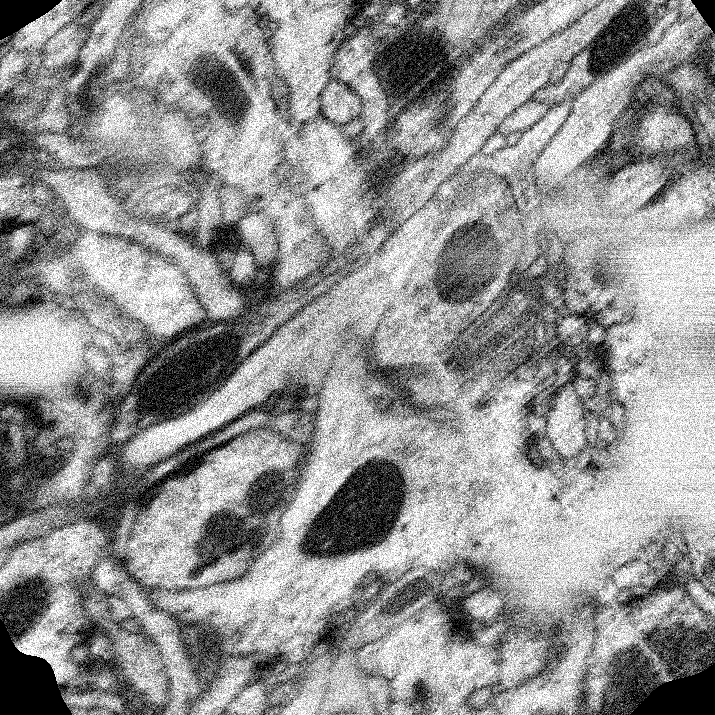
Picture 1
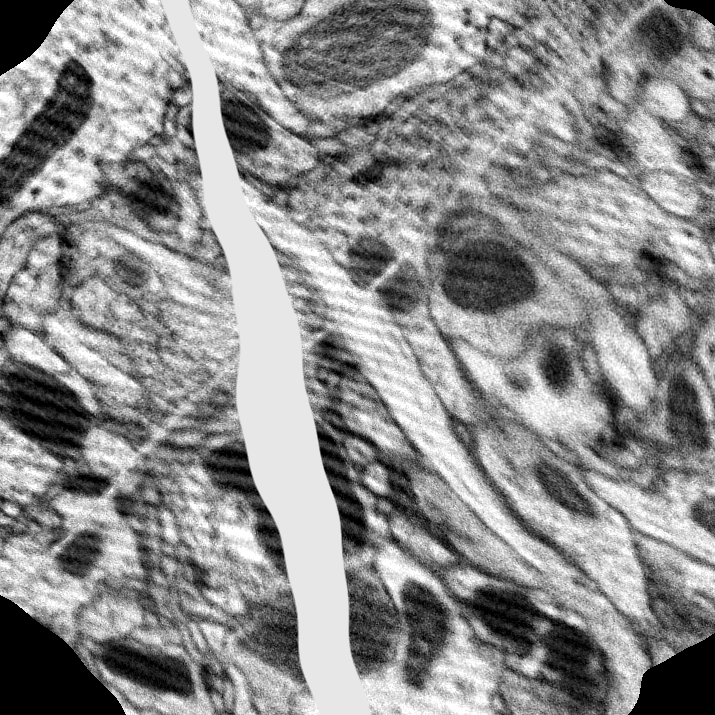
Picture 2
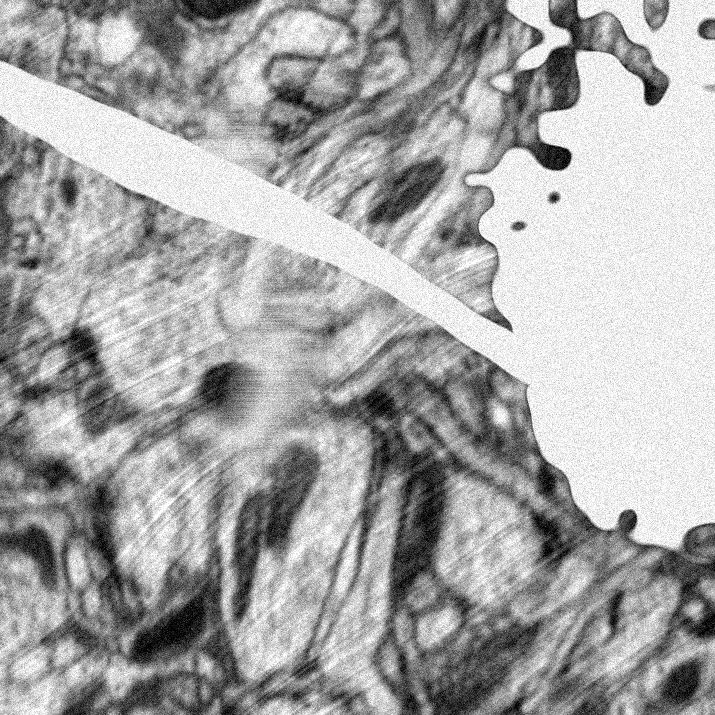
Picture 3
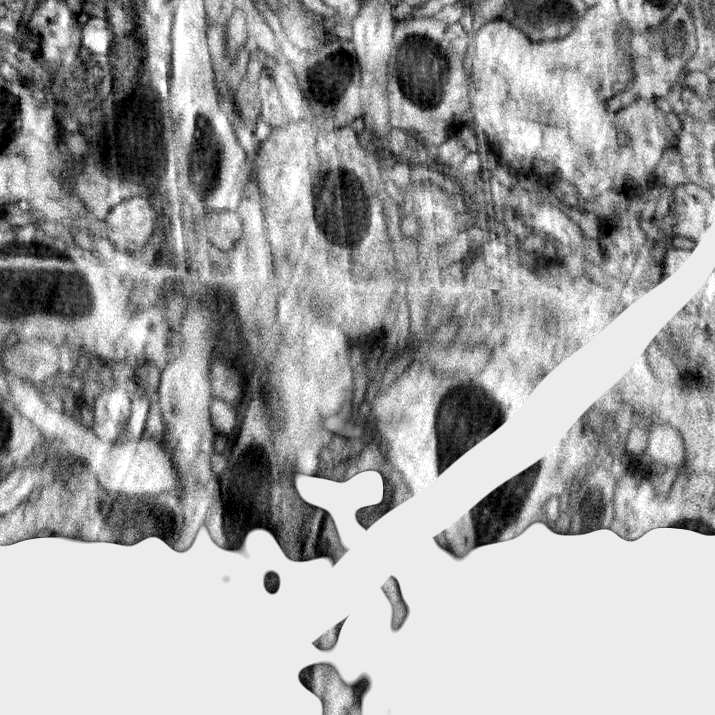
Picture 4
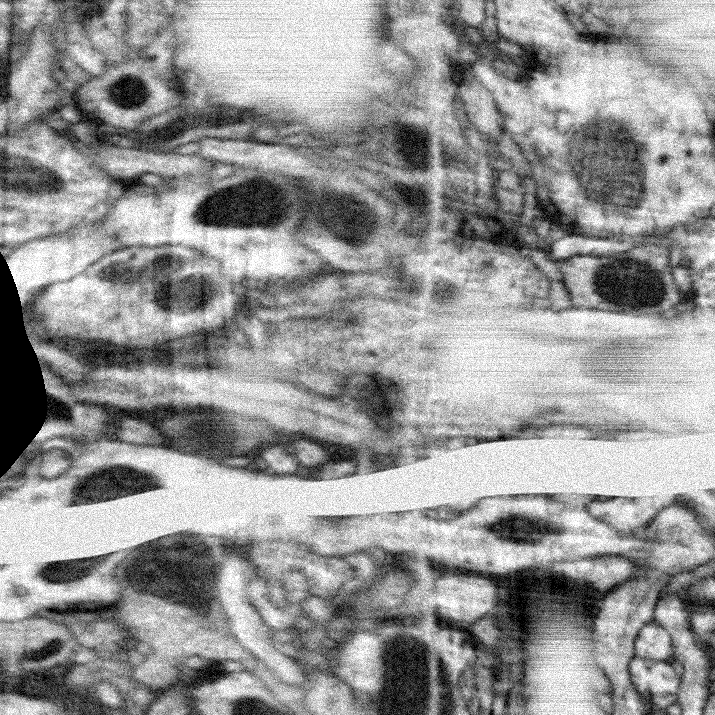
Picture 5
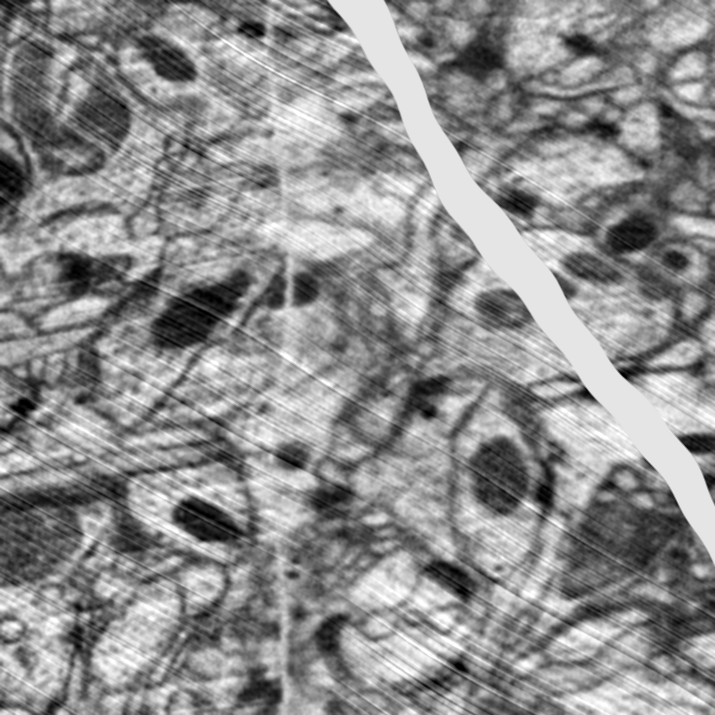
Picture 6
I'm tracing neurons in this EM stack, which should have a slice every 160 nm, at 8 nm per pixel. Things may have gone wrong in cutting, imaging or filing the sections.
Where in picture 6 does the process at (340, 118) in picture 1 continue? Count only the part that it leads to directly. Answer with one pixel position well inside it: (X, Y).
(201, 584)

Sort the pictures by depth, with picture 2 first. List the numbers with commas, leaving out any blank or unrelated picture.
2, 5, 4, 1, 3, 6

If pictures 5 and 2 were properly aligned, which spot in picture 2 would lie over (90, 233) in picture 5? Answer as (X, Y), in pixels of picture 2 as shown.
(649, 520)

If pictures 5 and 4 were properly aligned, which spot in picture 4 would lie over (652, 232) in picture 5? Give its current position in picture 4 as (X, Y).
(481, 55)

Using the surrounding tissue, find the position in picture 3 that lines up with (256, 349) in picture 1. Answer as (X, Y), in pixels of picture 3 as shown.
(419, 434)

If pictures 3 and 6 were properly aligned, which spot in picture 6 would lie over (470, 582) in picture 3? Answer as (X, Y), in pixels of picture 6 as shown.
(534, 518)

